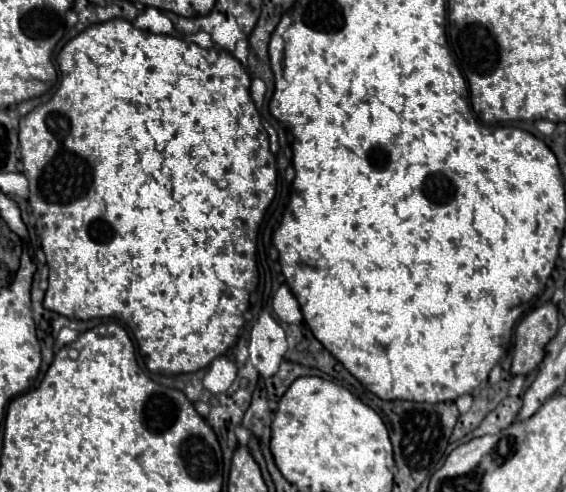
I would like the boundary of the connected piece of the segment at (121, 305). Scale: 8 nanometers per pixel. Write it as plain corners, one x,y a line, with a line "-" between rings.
122,18
94,24
80,32
62,48
56,60
62,72
60,88
48,102
36,106
20,120
20,154
24,176
30,182
28,202
32,206
36,230
42,236
42,250
50,268
50,286
46,290
44,308
76,320
120,320
132,330
150,372
186,374
202,370
234,346
244,326
244,313
249,307
248,288
258,280
256,242
252,236
260,228
264,214
276,196
276,158
268,148
266,132
250,98
250,76
228,50
216,46
204,50
194,42
186,42
176,36
140,30

